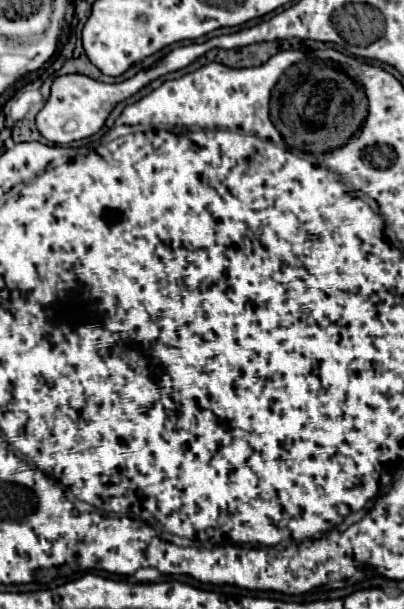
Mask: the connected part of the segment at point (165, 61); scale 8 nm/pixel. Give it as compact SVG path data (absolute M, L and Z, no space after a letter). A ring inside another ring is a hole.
M206 43L184 45L184 47L168 53L166 57L162 57L160 63L156 63L152 69L140 71L132 79L126 79L126 81L114 83L114 85L94 81L94 79L90 79L86 75L78 75L78 73L76 75L62 75L62 77L54 79L54 83L50 87L50 97L48 97L46 105L42 107L42 111L36 115L36 127L50 143L56 143L56 145L66 145L66 143L90 137L102 129L102 125L104 125L106 117L110 115L110 111L114 109L114 105L118 105L120 101L126 101L128 97L138 93L142 87L146 87L150 81L158 79L160 75L166 75L170 71L178 71L180 67L192 63L204 51L206 51Z

